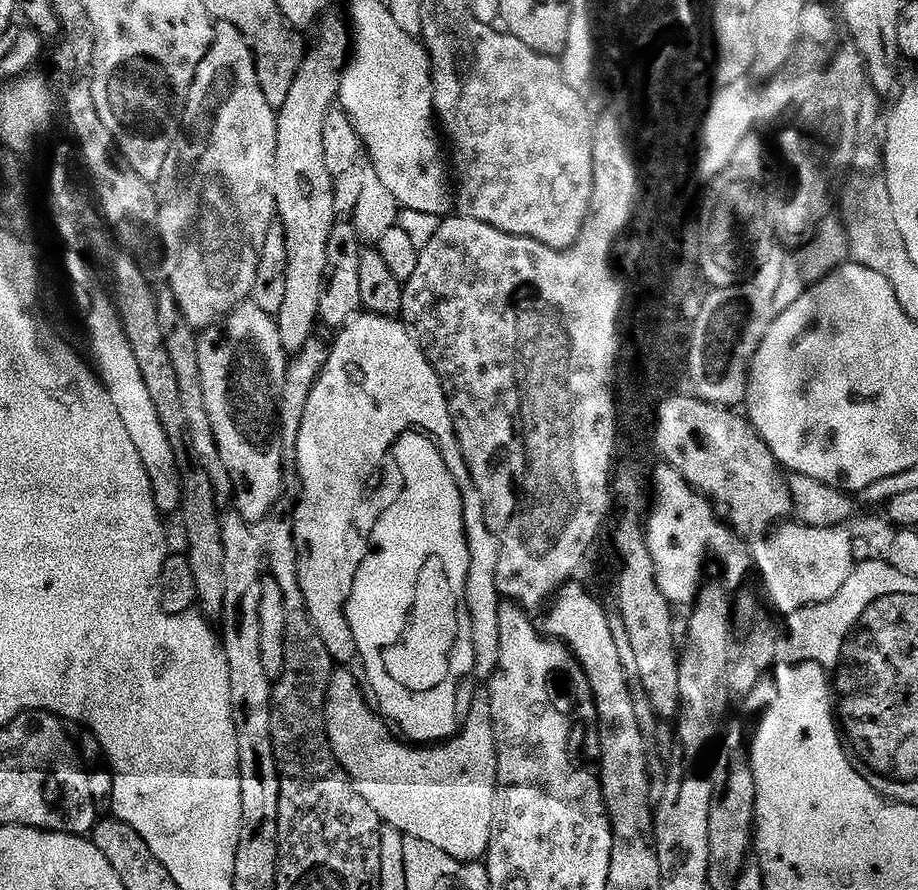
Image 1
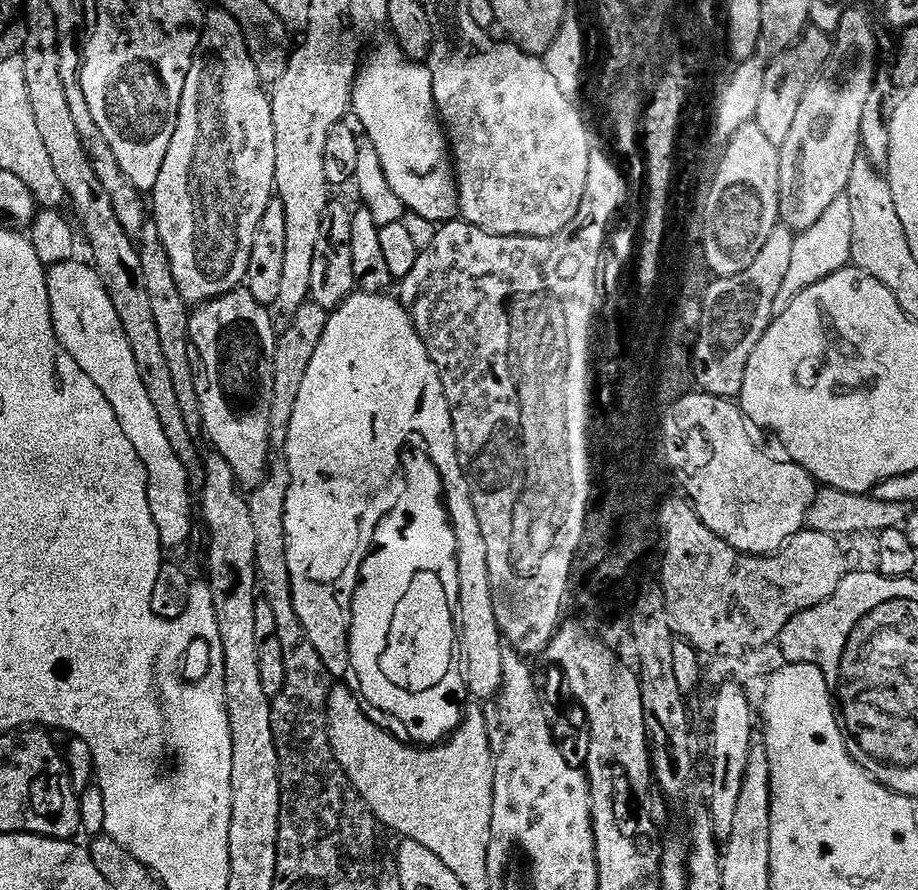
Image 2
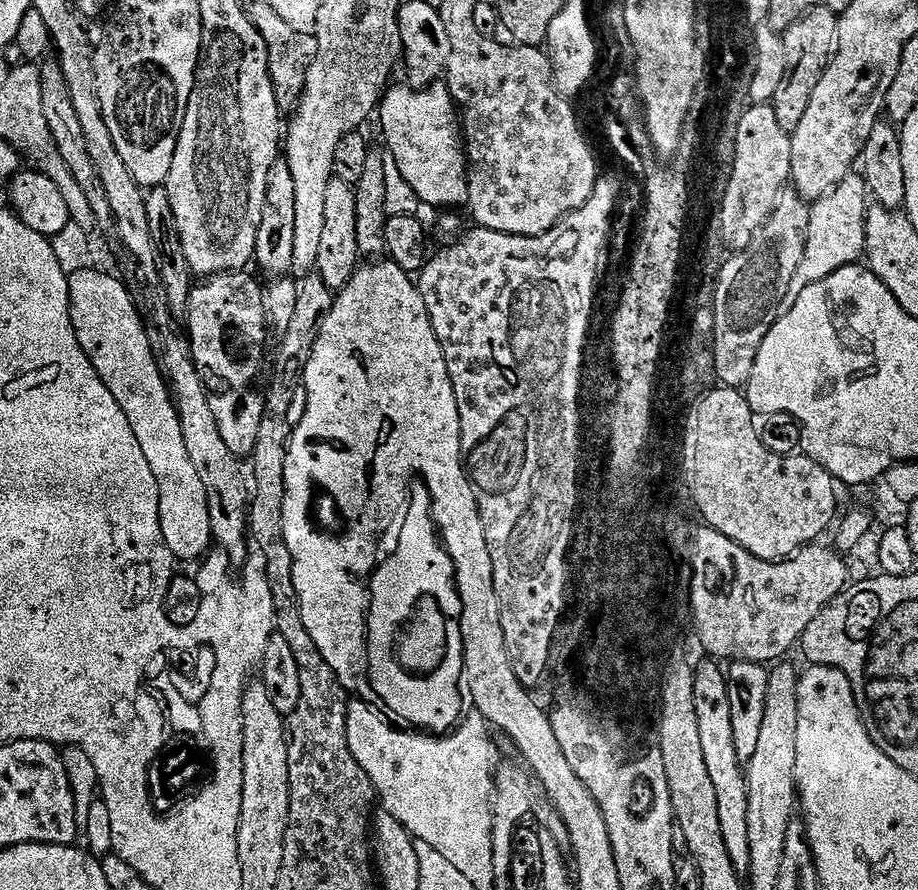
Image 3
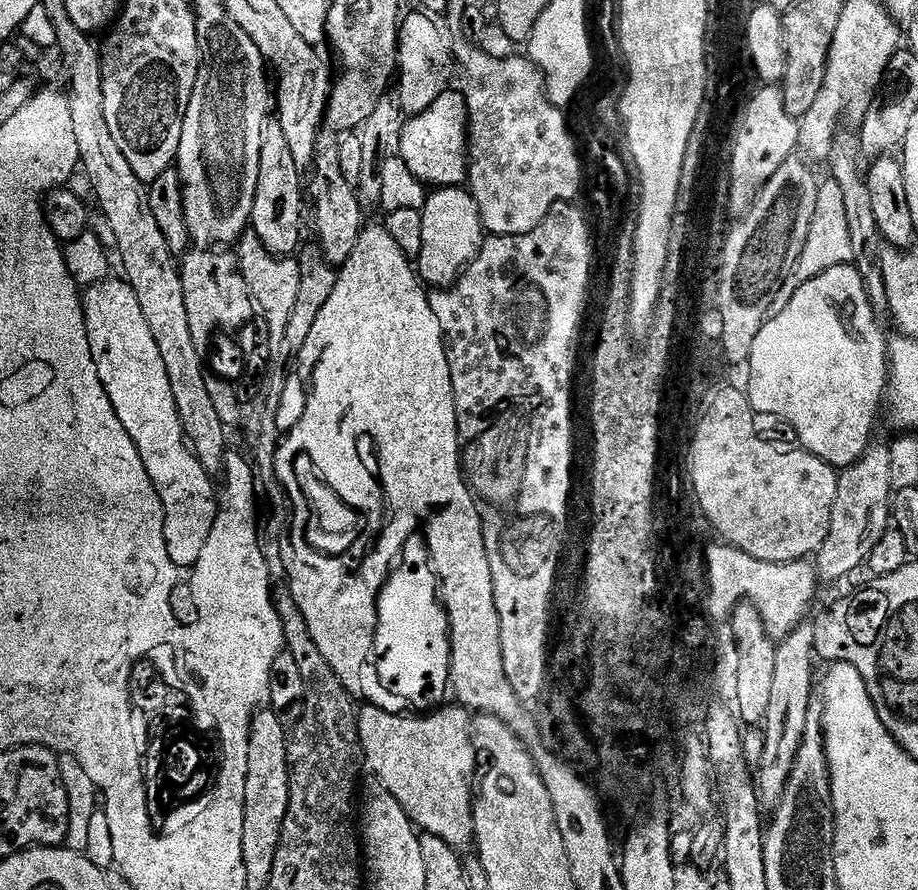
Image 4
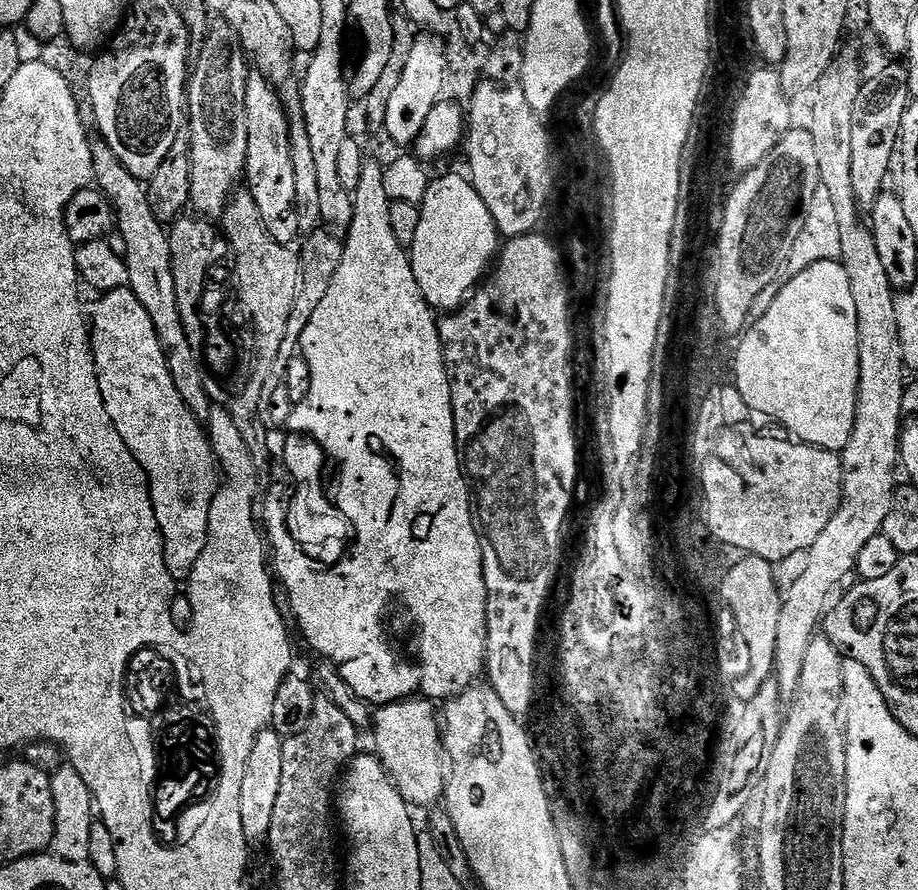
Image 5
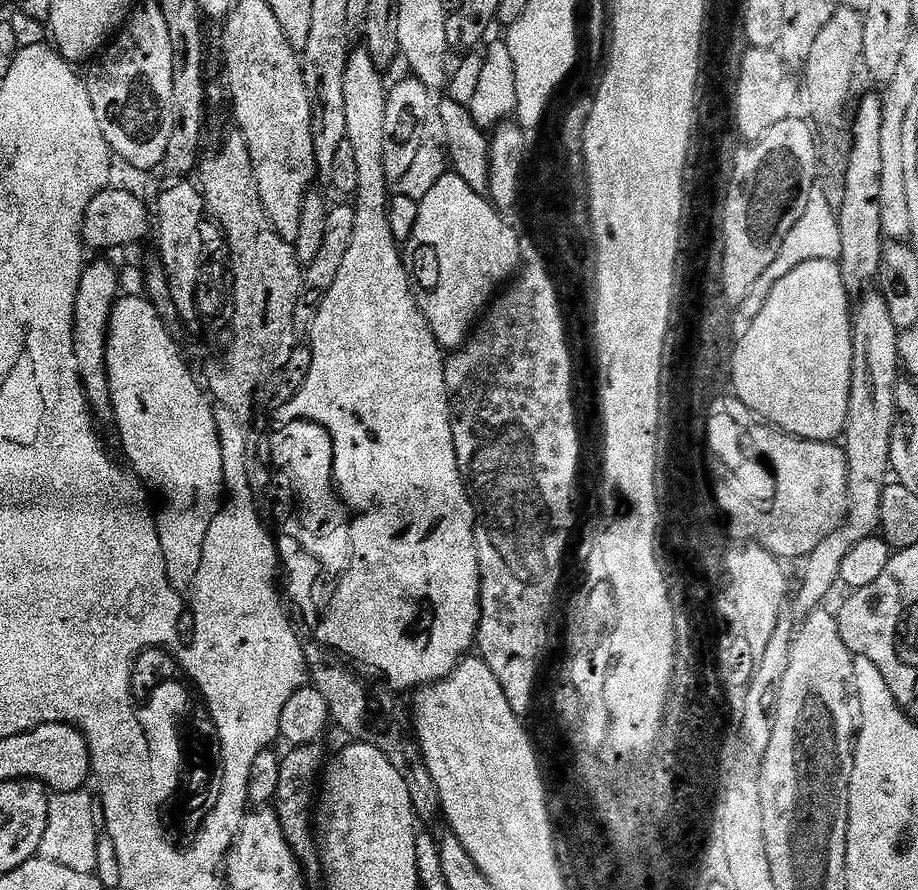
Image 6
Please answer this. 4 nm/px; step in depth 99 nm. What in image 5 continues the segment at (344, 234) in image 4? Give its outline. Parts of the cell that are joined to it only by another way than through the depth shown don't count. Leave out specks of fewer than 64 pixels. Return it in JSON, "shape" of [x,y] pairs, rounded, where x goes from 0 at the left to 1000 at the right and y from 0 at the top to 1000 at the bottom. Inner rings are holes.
{"shape":[[[378,17],[351,20],[349,43],[343,46],[344,60],[336,67],[336,78],[329,81],[327,109],[331,124],[331,140],[338,155],[338,169],[342,173],[342,188],[346,199],[346,229],[349,246],[358,257],[378,258],[386,245],[385,217],[373,209],[368,201],[368,176],[373,160],[381,156],[379,148],[379,112],[381,113],[381,81],[375,78],[375,48],[379,40],[375,30],[380,30]]]}

